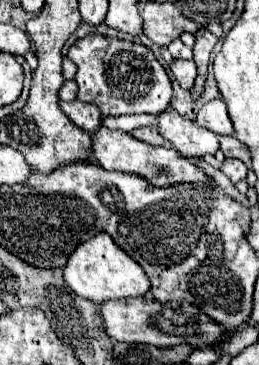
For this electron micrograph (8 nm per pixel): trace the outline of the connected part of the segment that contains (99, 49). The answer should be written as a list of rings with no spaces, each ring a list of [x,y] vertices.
[[[88,34],[70,46],[68,58],[78,66],[74,78],[74,82],[78,84],[76,100],[98,106],[102,116],[124,116],[142,112],[158,116],[170,104],[172,82],[152,50],[144,44],[102,34]]]

